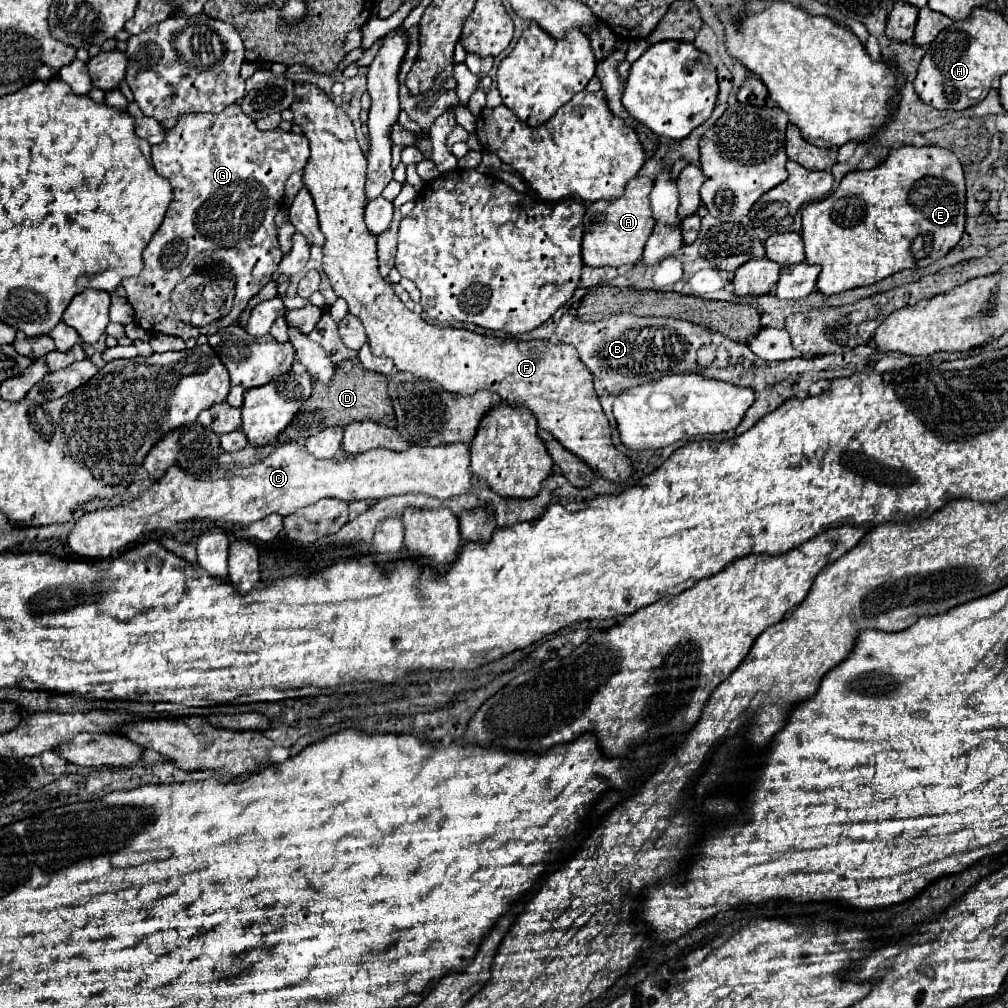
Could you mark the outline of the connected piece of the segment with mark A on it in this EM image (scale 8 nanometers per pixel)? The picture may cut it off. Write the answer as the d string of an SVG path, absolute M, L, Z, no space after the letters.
M636 176L626 184L624 194L618 200L598 200L588 206L584 216L582 260L586 266L626 266L642 258L644 244L654 228L648 194L652 190L650 178Z

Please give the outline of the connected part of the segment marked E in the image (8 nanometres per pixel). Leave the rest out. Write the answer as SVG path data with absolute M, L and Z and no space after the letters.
M900 146L872 170L848 172L836 192L802 210L805 261L822 266L818 290L826 296L874 284L906 268L924 268L946 256L964 232L964 172L958 158L938 146Z

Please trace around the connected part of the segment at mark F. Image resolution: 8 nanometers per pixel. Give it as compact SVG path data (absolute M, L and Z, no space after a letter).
M294 82L294 88L296 88L294 102L290 106L290 110L294 112L294 124L298 124L304 136L310 140L310 158L304 166L302 180L314 198L318 220L320 220L320 230L326 236L326 242L322 246L322 252L324 252L322 266L332 282L334 292L340 298L344 298L348 302L348 310L362 320L372 352L378 356L392 358L398 370L412 372L418 378L438 382L444 390L450 390L458 396L470 396L470 394L476 394L478 390L488 390L488 392L496 392L498 396L502 396L502 400L510 406L528 408L536 416L538 428L550 432L558 442L562 442L566 450L582 458L582 462L586 462L604 480L612 484L626 484L634 472L632 460L612 444L612 430L608 426L608 420L596 396L592 374L590 370L586 370L586 364L578 358L578 350L574 350L574 346L560 344L560 342L552 344L550 340L532 340L532 342L516 340L514 342L512 338L480 336L464 328L450 328L450 326L440 328L440 326L428 324L416 312L406 310L404 302L400 302L392 286L384 282L384 278L380 276L378 262L376 262L376 238L368 234L366 224L362 222L362 214L366 206L366 194L364 194L366 156L362 154L356 142L352 120L316 84Z

